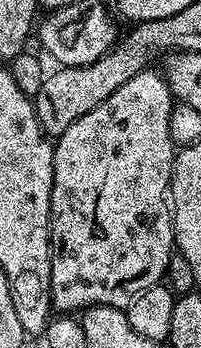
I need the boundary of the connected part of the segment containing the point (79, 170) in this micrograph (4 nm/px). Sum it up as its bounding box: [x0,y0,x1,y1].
[50,68,176,312]

